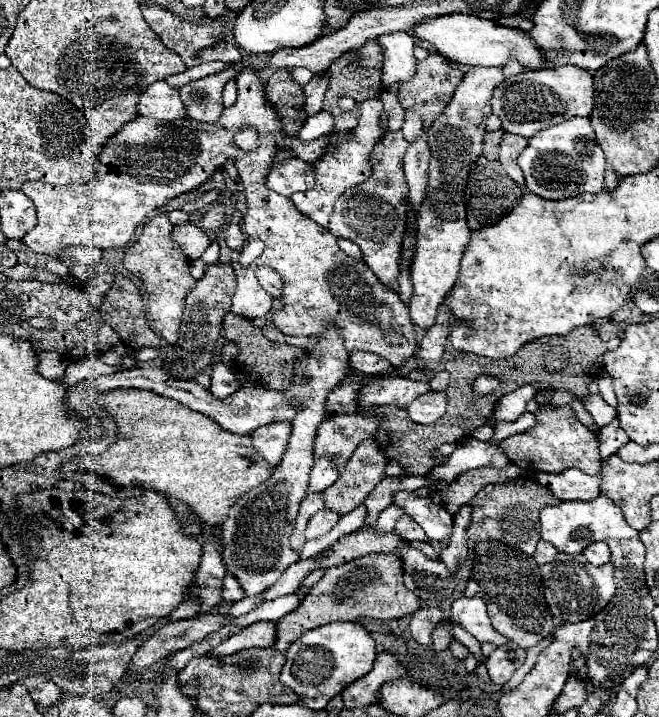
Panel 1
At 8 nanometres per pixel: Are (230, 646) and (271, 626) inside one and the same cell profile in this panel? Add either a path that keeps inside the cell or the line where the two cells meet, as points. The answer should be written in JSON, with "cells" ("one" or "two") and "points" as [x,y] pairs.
{"cells":"one","points":[[250,636]]}

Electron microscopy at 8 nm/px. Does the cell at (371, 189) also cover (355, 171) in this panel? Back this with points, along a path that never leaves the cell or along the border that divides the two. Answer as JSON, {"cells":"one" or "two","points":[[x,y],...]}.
{"cells":"two","points":[[327,228],[331,213],[339,197],[348,190],[362,185],[371,177],[372,165],[370,156],[373,147],[384,137],[386,130]]}

